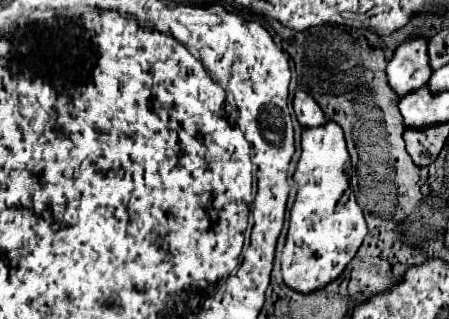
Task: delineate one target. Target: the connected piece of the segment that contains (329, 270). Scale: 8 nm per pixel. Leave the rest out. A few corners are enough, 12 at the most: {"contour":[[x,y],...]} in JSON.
{"contour":[[334,121],[302,133],[280,257],[298,293],[326,287],[368,233]]}

